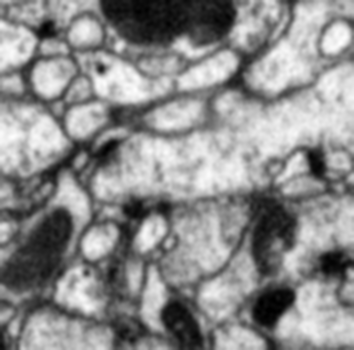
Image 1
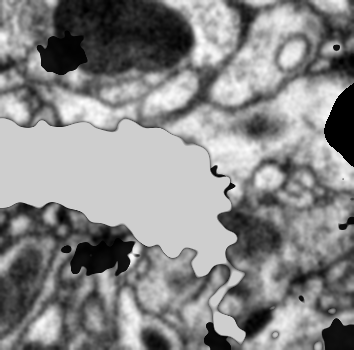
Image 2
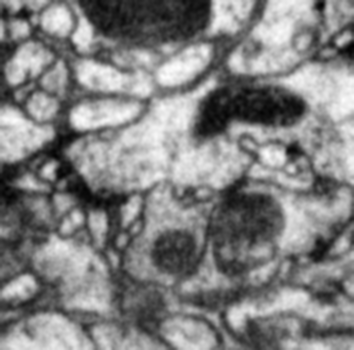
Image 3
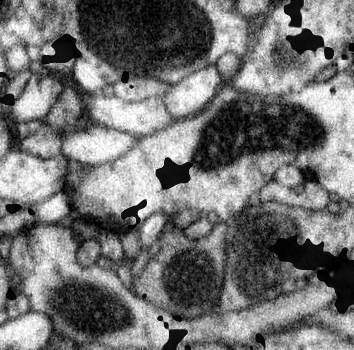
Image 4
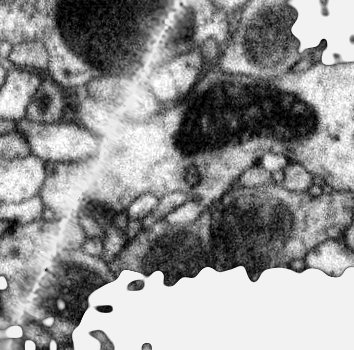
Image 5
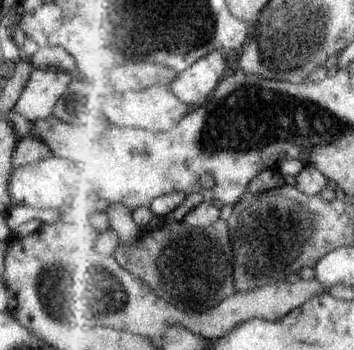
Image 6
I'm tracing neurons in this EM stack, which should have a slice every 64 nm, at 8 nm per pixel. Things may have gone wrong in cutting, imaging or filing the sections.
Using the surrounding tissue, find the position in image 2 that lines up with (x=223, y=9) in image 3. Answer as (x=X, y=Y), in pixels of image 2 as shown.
(x=207, y=35)

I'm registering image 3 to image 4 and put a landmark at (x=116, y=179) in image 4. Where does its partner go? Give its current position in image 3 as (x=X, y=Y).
(x=107, y=147)

